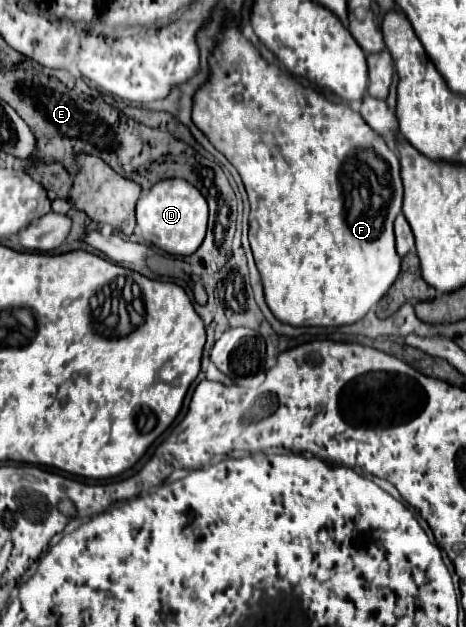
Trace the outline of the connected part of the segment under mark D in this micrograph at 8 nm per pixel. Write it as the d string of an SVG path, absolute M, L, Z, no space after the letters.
M162 180L154 184L144 198L138 200L136 220L146 242L174 256L190 256L196 252L196 248L200 248L206 236L208 204L204 196L186 180Z

